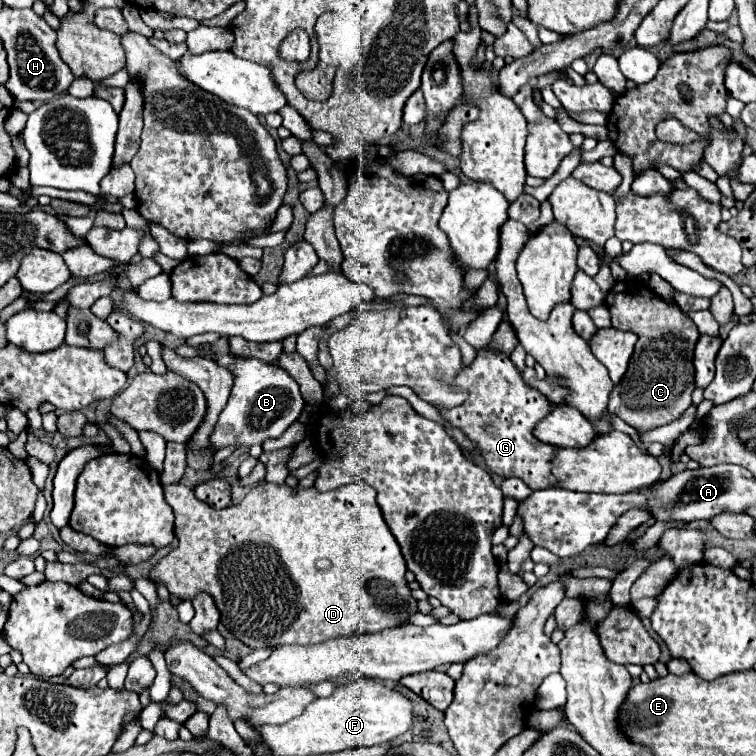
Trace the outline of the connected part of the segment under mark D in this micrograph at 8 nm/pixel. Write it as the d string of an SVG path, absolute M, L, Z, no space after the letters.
M182 482L164 486L164 494L166 494L166 502L172 506L174 516L176 516L174 526L176 526L176 536L180 540L180 546L156 564L156 568L150 574L150 580L156 580L156 578L162 580L168 586L170 594L176 594L178 598L184 598L184 600L190 600L200 590L208 592L216 600L216 606L222 614L222 618L220 618L222 624L250 648L266 648L266 646L282 646L282 644L310 646L310 644L318 644L318 642L338 638L338 636L344 636L350 632L360 632L360 630L372 634L372 632L380 632L380 630L386 630L392 626L406 624L408 616L412 612L416 612L416 600L412 596L408 596L410 590L408 590L408 582L404 578L406 562L402 558L400 546L396 544L388 524L382 518L380 506L376 502L376 490L366 482L352 482L352 484L340 486L340 488L334 488L328 492L318 492L314 486L312 488L300 488L300 486L290 488L286 484L260 482L246 494L246 498L240 504L228 506L224 510L206 506L204 502L200 502L194 496L194 488L190 488Z

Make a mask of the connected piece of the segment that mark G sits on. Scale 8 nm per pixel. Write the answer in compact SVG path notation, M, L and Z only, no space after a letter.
M480 350L472 366L464 366L460 376L456 376L452 384L456 384L456 388L460 390L466 390L468 400L458 408L440 410L440 414L446 422L464 430L468 438L478 444L486 468L506 478L518 476L532 490L550 488L550 466L552 456L558 452L558 448L540 444L536 438L532 438L532 428L536 426L536 422L540 422L552 410L548 398L524 384L522 376L508 356L492 354L486 350Z

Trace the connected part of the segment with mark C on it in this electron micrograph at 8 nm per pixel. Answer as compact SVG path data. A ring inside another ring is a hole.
M640 280L616 282L608 292L606 308L610 310L614 328L630 330L638 336L626 376L610 392L610 412L638 432L648 432L678 420L692 404L692 352L700 336L696 324L680 308L668 306Z

